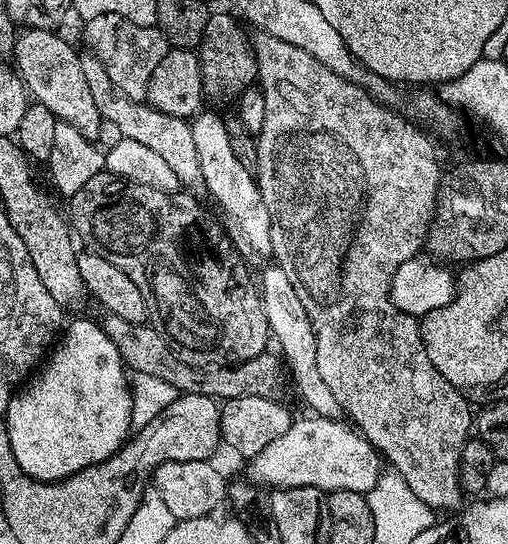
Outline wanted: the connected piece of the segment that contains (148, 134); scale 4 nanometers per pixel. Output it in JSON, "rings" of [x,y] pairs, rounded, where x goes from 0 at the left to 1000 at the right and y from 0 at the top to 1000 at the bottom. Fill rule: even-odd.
{"rings":[[[179,94],[159,97],[163,138],[171,143],[171,160],[179,160],[179,175],[187,175],[187,197],[195,197],[201,217],[215,222],[232,239],[236,250],[256,252],[274,263],[289,263],[301,278],[321,285],[337,314],[354,329],[358,342],[398,338],[392,285],[384,278],[384,256],[376,248],[374,224],[360,215],[339,215],[321,204],[301,199],[285,186],[250,182],[230,169],[226,153],[219,153],[219,138],[211,138],[211,123]]]}

